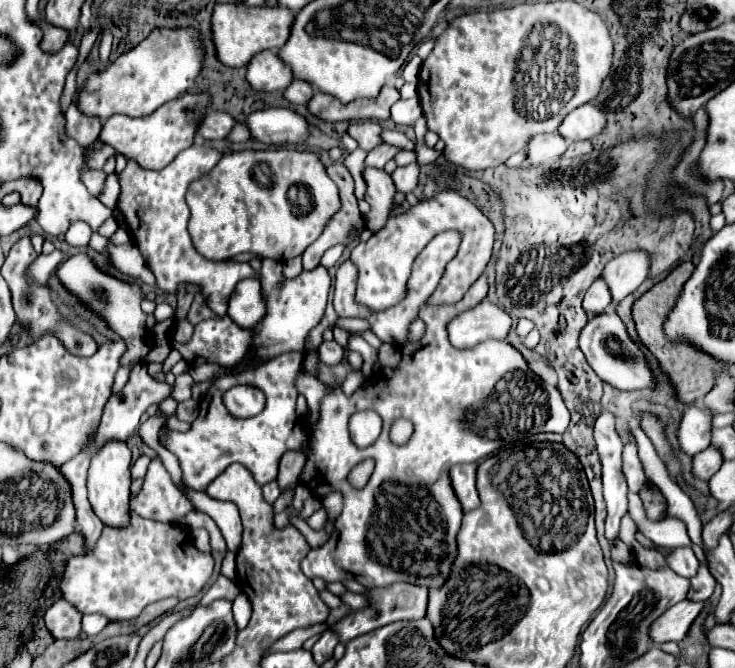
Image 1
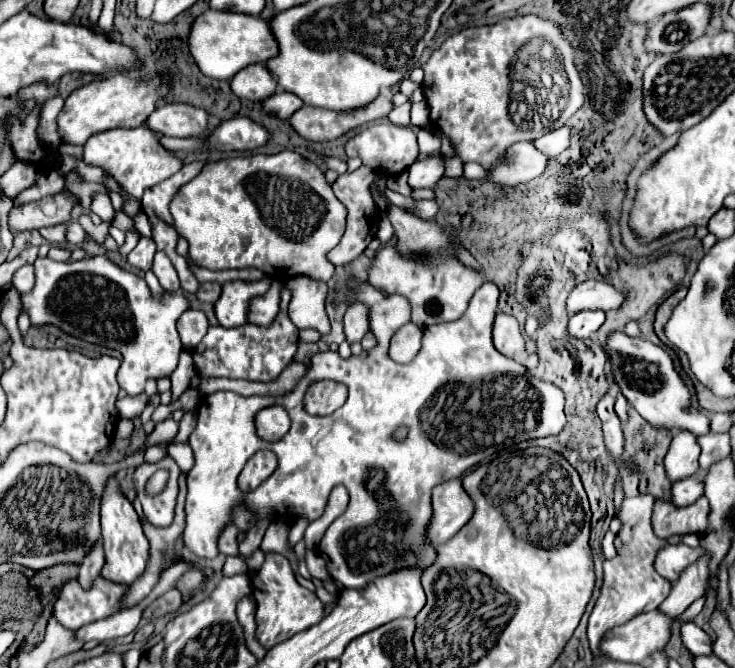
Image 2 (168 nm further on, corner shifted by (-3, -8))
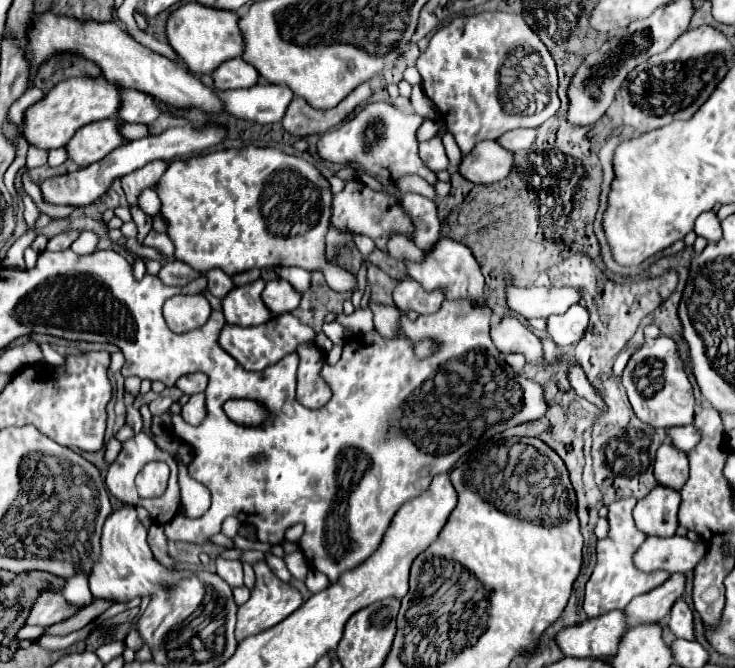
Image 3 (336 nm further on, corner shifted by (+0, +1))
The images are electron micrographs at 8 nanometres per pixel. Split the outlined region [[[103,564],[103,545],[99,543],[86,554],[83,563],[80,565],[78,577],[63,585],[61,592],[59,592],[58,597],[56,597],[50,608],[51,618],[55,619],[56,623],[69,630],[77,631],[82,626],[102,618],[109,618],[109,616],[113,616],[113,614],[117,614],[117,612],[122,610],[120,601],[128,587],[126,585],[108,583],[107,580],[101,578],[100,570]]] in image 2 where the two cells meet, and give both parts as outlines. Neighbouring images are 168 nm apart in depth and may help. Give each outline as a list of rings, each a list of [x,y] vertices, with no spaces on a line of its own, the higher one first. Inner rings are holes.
[[[99,543],[91,548],[88,554],[86,554],[85,559],[83,559],[83,563],[80,565],[78,577],[76,579],[79,581],[80,588],[83,591],[87,591],[93,587],[95,579],[100,575],[103,564],[103,545]]]
[[[101,575],[97,576],[93,587],[87,591],[83,591],[80,588],[77,579],[68,581],[63,585],[61,592],[59,592],[58,597],[56,597],[55,602],[50,608],[51,618],[55,619],[56,623],[61,624],[61,626],[77,631],[82,626],[91,624],[91,622],[96,622],[96,620],[101,620],[102,618],[109,618],[109,616],[120,612],[122,610],[120,601],[123,595],[125,595],[127,588],[126,585],[108,583],[107,580],[101,578]]]

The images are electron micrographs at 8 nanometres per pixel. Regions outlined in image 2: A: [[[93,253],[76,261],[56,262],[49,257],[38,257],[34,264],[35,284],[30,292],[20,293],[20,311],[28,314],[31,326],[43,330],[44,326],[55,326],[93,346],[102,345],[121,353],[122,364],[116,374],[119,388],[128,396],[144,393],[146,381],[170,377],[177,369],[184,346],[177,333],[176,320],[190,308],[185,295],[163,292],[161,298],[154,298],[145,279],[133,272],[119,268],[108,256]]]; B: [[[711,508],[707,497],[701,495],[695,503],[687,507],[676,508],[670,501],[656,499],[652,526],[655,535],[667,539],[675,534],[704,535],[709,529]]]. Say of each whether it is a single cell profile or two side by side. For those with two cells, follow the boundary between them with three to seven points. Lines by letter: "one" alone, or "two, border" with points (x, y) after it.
A: one
B: one

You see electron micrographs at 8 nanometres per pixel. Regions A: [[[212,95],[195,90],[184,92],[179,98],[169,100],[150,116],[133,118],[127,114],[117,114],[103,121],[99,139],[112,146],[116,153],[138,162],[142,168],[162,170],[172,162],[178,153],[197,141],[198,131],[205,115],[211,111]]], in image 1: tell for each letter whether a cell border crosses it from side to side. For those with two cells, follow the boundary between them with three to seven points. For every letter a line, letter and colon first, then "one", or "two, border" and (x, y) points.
A: one

